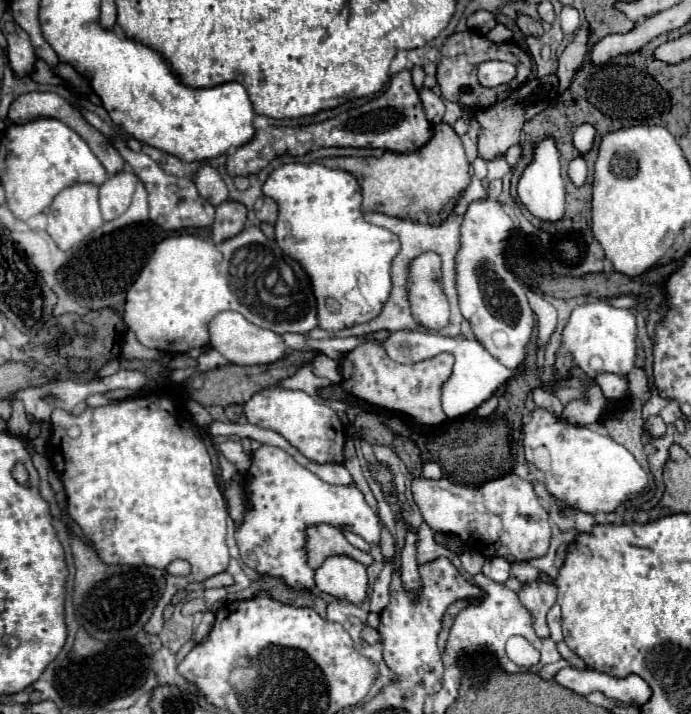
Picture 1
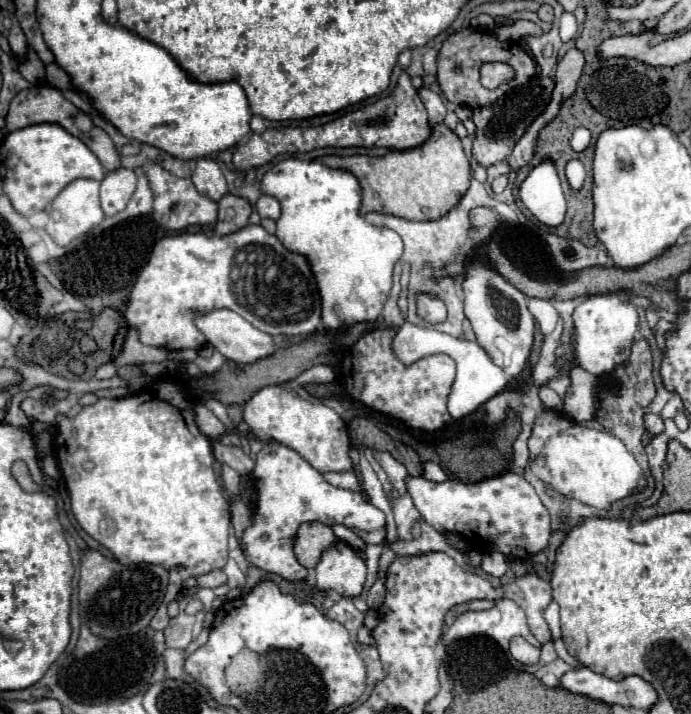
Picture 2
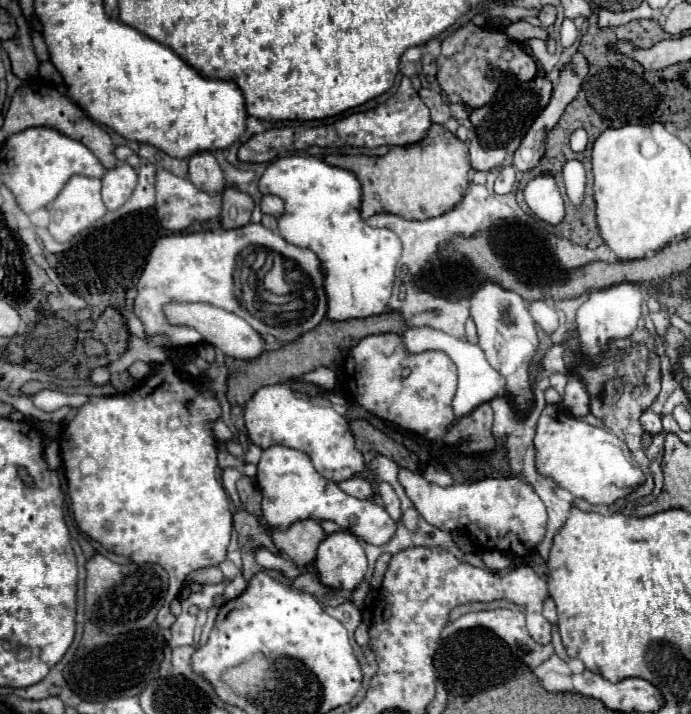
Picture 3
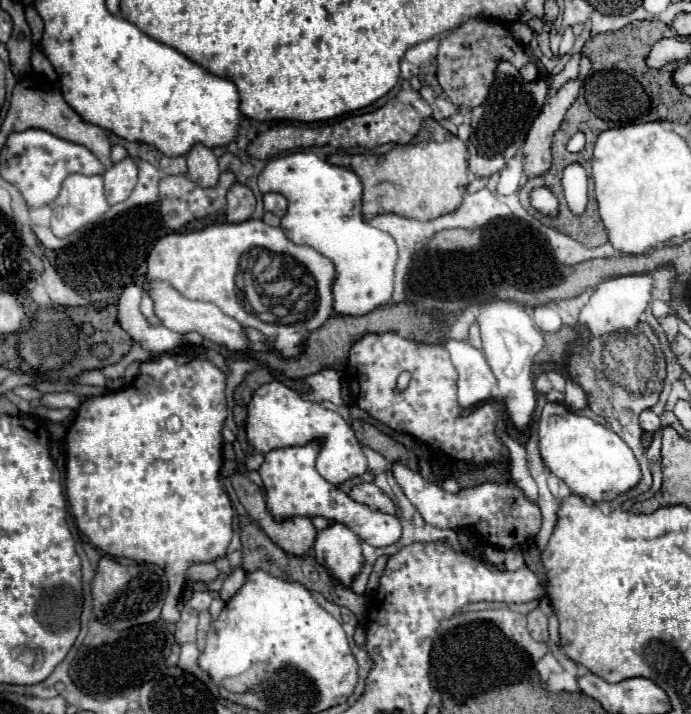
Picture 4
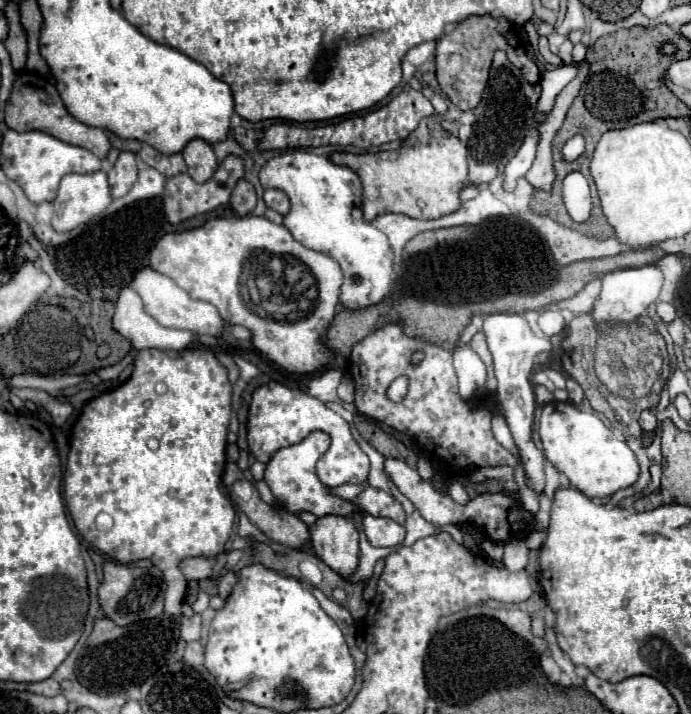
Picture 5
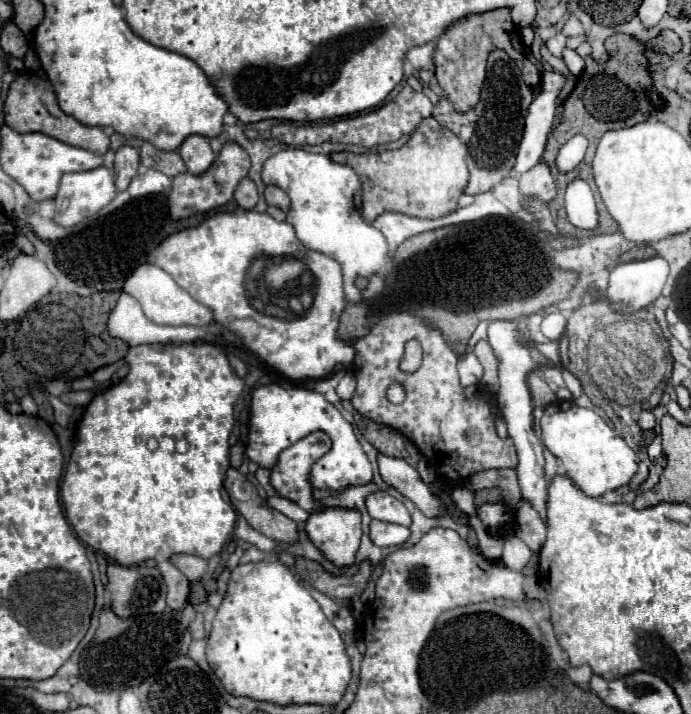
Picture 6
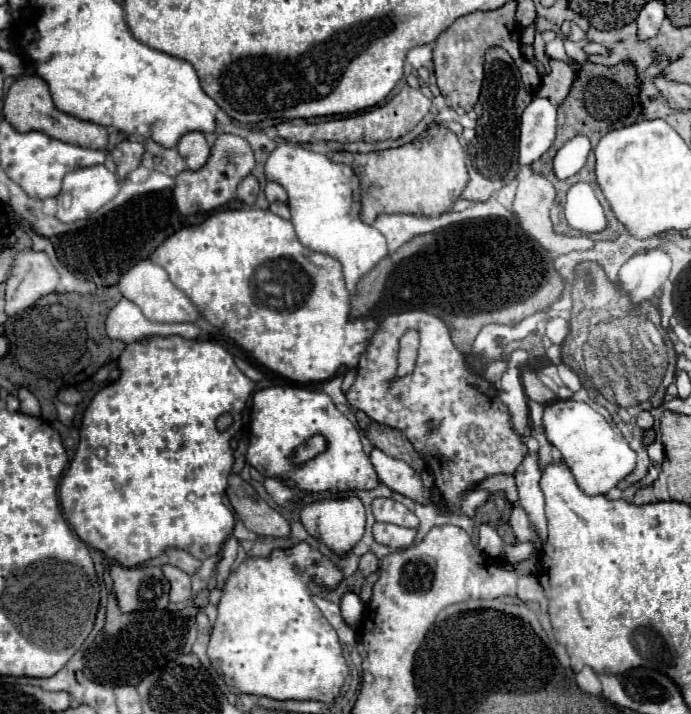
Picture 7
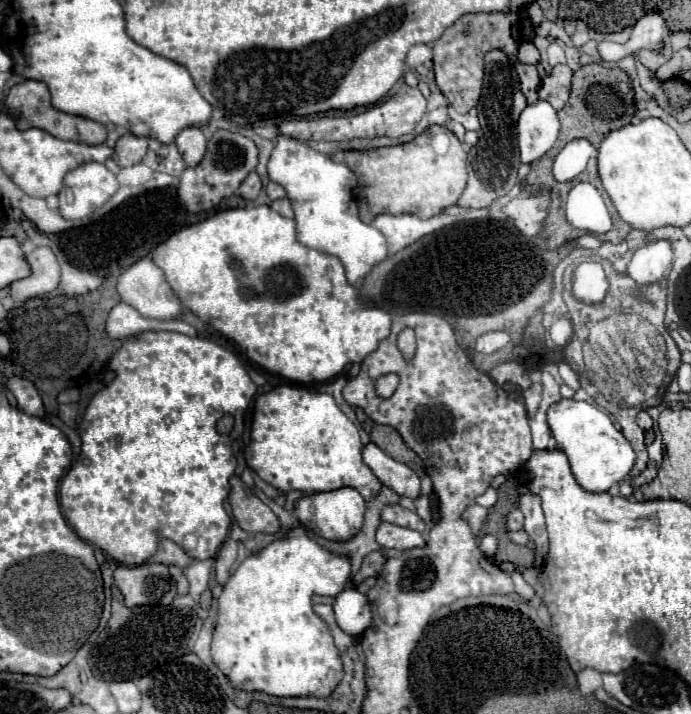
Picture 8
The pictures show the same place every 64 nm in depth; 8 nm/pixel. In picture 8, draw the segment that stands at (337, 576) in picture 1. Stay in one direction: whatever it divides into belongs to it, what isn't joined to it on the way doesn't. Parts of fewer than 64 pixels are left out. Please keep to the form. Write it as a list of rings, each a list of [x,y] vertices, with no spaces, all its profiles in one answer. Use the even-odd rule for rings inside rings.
[[[340,488],[332,492],[320,492],[308,498],[302,498],[296,502],[296,516],[302,522],[304,528],[312,530],[314,534],[326,538],[326,540],[336,540],[336,542],[346,542],[354,538],[364,524],[364,498],[360,496],[358,490],[354,488]]]

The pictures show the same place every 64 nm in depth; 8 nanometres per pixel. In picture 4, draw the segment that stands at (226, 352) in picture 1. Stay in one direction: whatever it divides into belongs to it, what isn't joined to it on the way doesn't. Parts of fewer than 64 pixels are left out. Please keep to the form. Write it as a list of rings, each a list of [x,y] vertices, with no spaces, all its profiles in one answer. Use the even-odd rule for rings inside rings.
[[[152,282],[152,284],[144,284],[144,288],[150,290],[152,300],[154,300],[154,308],[156,308],[156,316],[162,320],[164,326],[168,326],[170,330],[176,330],[180,334],[184,332],[198,332],[200,336],[208,338],[214,344],[226,346],[230,352],[244,352],[250,346],[250,338],[246,336],[246,330],[240,322],[236,322],[236,318],[224,314],[216,304],[210,302],[194,302],[184,298],[182,294],[178,294],[170,284],[166,282]]]

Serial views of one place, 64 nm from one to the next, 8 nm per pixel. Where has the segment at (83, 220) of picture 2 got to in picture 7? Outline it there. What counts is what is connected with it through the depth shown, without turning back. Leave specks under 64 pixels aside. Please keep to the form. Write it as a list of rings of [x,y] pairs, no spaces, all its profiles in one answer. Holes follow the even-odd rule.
[[[102,164],[80,168],[64,176],[62,190],[56,196],[60,222],[76,222],[88,218],[106,202],[110,202],[120,190],[118,178]]]

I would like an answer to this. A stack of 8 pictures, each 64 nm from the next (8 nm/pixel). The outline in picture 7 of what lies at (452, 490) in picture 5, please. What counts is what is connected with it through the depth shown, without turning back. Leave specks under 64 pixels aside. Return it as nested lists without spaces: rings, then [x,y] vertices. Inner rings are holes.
[[[480,488],[468,490],[468,492],[462,496],[462,504],[460,504],[460,508],[462,508],[466,514],[470,514],[470,518],[474,518],[474,510],[476,510],[476,506],[480,506],[482,502],[486,502],[488,496],[490,496],[490,492],[480,490]],[[480,524],[478,526],[478,534],[480,534],[480,542],[478,548],[488,556],[488,558],[500,558],[502,554],[502,538],[496,534],[496,530],[490,524]]]

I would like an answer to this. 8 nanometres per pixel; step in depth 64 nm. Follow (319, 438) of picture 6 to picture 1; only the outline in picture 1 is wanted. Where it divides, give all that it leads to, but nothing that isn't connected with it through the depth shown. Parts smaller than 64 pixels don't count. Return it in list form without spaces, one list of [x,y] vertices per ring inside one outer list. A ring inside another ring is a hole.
[[[260,446],[252,452],[252,466],[248,470],[248,482],[246,482],[246,510],[240,524],[236,524],[236,544],[242,556],[242,562],[256,570],[258,574],[268,574],[274,578],[284,580],[292,590],[312,590],[314,588],[314,570],[308,566],[308,554],[304,550],[306,542],[306,528],[314,524],[330,524],[348,532],[354,532],[362,536],[368,544],[380,542],[380,522],[376,512],[366,504],[364,494],[358,490],[356,484],[348,486],[334,486],[328,482],[322,482],[316,474],[312,474],[308,468],[300,466],[288,452],[276,446]]]

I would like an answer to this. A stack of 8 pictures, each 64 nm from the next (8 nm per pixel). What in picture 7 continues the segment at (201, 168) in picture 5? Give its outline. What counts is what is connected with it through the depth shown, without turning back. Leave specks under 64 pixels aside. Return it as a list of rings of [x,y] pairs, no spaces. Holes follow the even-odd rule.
[[[188,132],[178,142],[178,152],[190,170],[200,170],[210,158],[210,146],[202,132]]]

